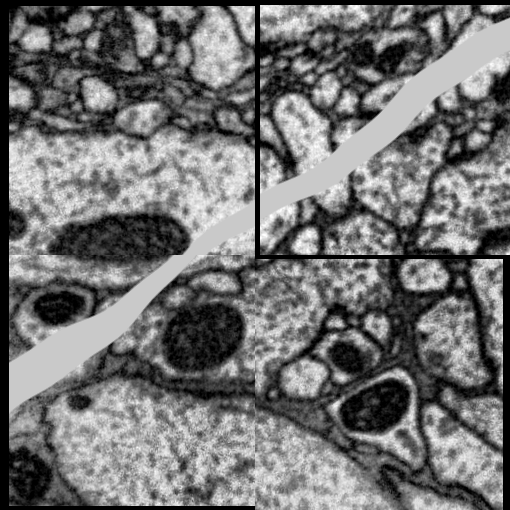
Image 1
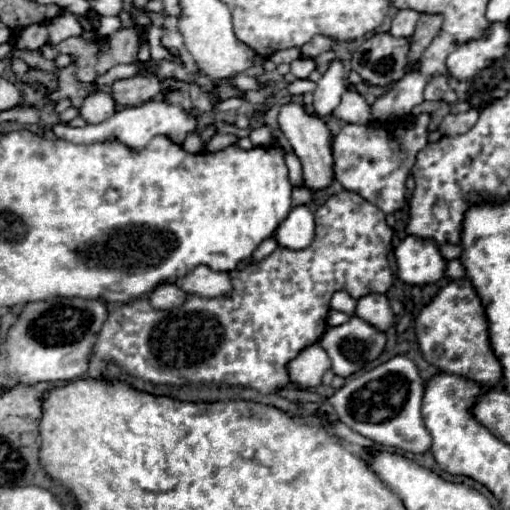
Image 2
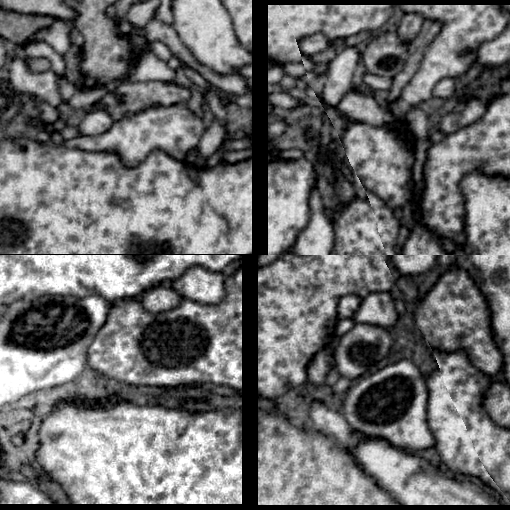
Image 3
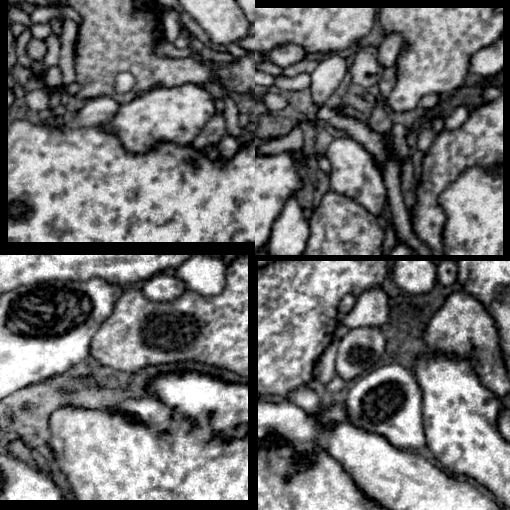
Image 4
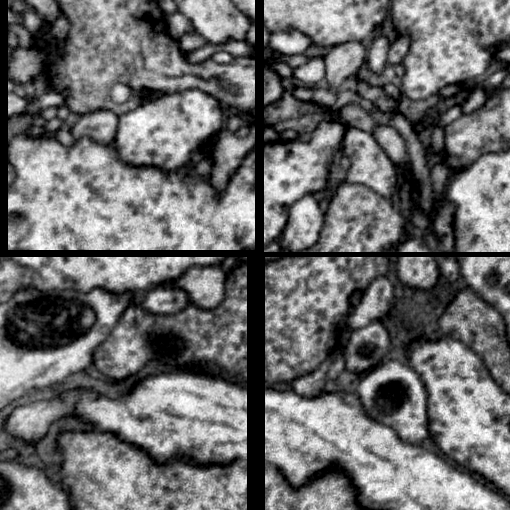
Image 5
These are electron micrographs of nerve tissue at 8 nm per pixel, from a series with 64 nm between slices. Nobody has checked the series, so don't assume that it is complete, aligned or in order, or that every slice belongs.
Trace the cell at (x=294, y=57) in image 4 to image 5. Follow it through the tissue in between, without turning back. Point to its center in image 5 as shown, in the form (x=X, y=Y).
(x=293, y=42)

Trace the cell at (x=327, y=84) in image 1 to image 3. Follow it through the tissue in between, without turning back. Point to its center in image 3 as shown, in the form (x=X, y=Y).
(x=341, y=69)

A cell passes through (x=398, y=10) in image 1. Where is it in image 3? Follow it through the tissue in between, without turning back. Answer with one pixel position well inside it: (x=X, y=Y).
(x=410, y=25)

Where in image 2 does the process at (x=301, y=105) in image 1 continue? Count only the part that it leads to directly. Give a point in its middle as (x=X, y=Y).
(x=309, y=136)

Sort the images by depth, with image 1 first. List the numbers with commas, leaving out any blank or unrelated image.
1, 2, 3, 4, 5

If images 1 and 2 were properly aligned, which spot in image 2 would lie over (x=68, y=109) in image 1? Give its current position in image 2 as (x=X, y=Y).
(x=67, y=113)

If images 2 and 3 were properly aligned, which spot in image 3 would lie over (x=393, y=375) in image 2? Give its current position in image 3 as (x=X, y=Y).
(x=399, y=378)

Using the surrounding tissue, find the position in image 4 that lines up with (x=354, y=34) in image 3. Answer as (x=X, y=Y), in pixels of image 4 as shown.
(x=339, y=46)

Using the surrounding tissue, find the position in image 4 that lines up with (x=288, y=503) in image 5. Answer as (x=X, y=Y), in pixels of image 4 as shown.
(x=281, y=507)

